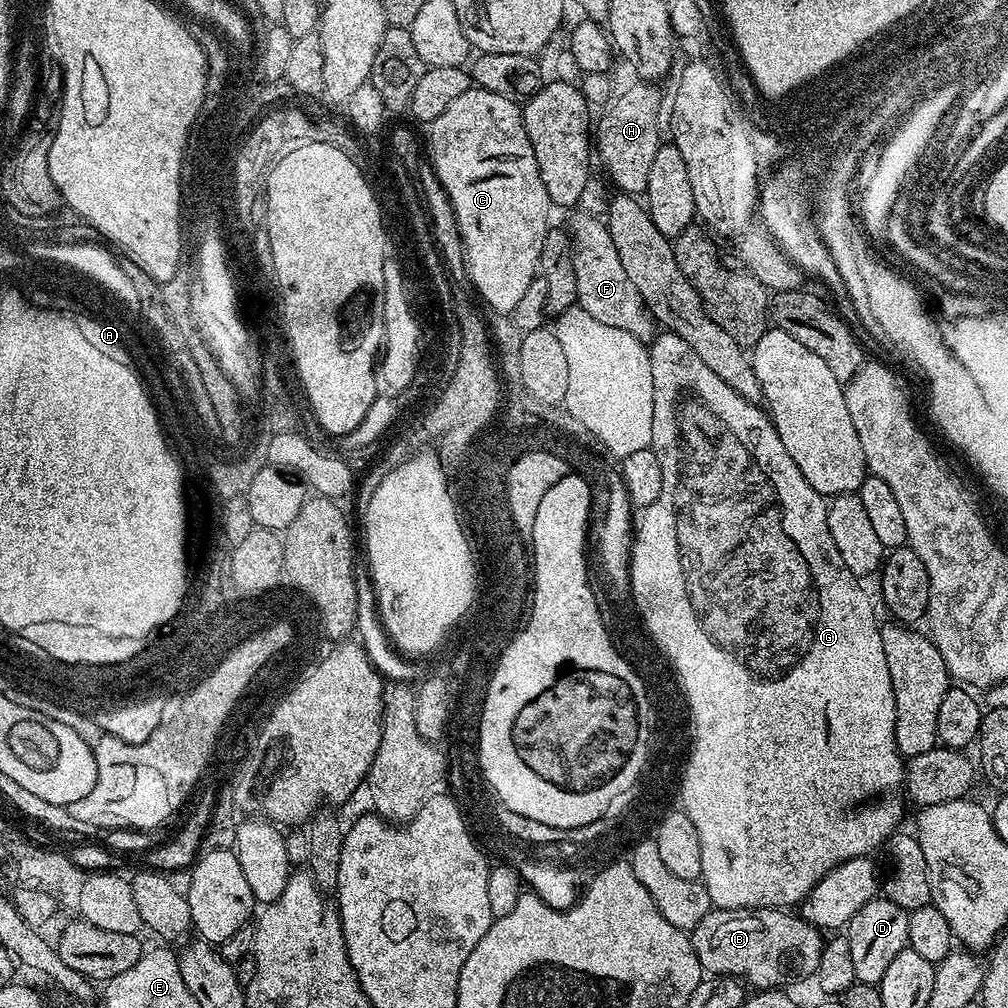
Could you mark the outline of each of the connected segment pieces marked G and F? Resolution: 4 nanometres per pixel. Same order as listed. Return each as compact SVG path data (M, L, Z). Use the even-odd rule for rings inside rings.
M667 330L661 331L659 335L651 341L648 348L648 361L650 362L650 374L654 378L654 418L652 419L652 442L651 449L658 454L658 462L662 462L662 494L658 494L657 500L648 508L639 513L638 523L634 528L634 541L636 548L636 596L639 597L640 608L643 608L644 616L647 616L648 624L651 625L653 632L656 633L657 640L660 640L664 647L668 648L669 655L676 660L676 667L680 672L684 672L684 684L688 684L688 696L692 700L700 700L700 739L696 740L696 748L692 755L692 820L696 821L700 831L700 843L705 844L704 853L706 854L706 863L702 866L700 880L706 886L710 894L713 905L717 908L783 908L791 909L793 906L799 906L804 903L804 899L818 886L818 882L834 866L846 862L850 858L859 856L868 856L874 854L879 847L880 849L887 843L889 836L901 827L900 824L900 804L896 800L876 800L879 796L887 794L891 788L898 789L905 779L905 761L902 759L896 739L894 738L894 726L896 725L896 707L894 706L894 686L890 682L890 666L886 666L886 654L882 650L882 638L880 637L881 625L876 624L876 612L872 609L872 600L864 593L861 581L842 562L842 554L838 554L838 546L834 546L834 537L830 535L830 526L828 525L828 505L829 501L820 495L806 478L802 478L802 470L794 466L794 458L790 458L786 446L782 446L782 438L778 430L772 425L771 419L759 403L742 398L678 334ZM708 700L722 700L724 706L716 708L716 716L708 716Z
M580 216L570 227L570 235L579 307L584 308L590 318L606 322L606 326L626 330L626 334L630 334L635 340L651 341L654 336L652 315L642 302L642 294L638 294L634 282L630 282L630 277L626 275L626 270L618 259L618 250L614 247L614 238L610 238L607 223L603 219L595 220L592 216Z

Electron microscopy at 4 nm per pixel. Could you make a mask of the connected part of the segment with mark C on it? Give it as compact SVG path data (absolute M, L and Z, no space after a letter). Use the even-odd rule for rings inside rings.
M473 86L455 102L450 102L450 106L446 106L446 110L427 125L426 132L436 180L456 215L467 279L472 288L476 287L477 294L493 308L493 313L511 314L522 294L526 294L526 286L537 279L542 238L546 238L550 227L546 186L542 186L542 174L538 174L538 158L534 158L534 146L530 146L526 134L521 105L502 94Z

